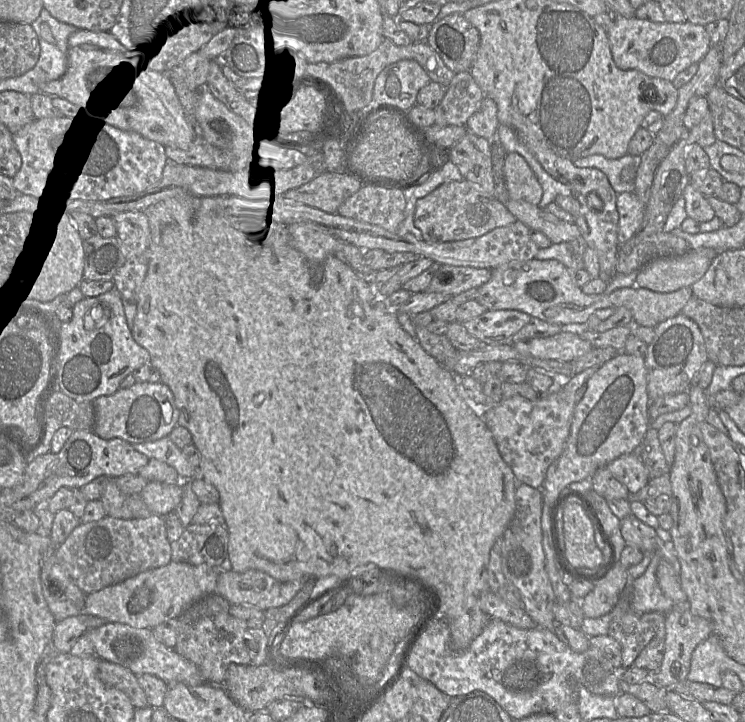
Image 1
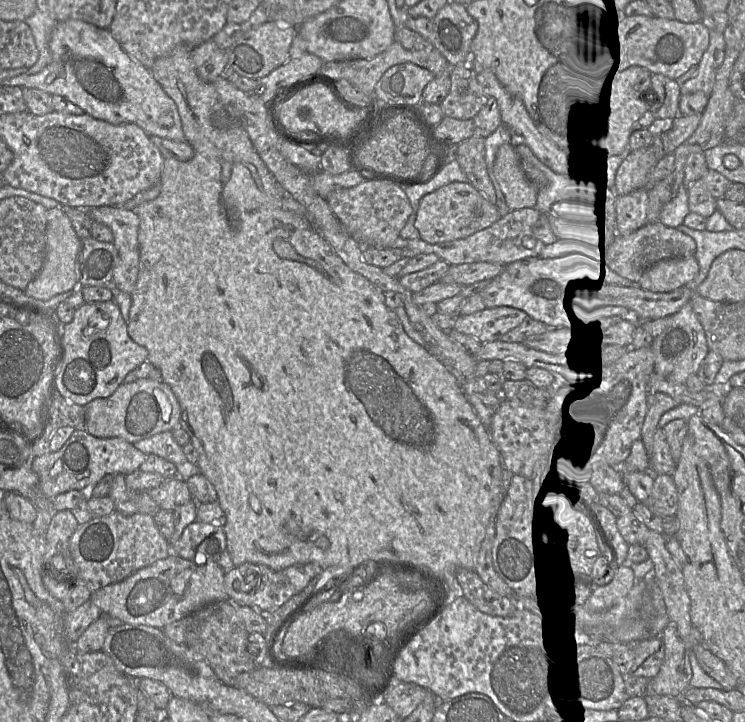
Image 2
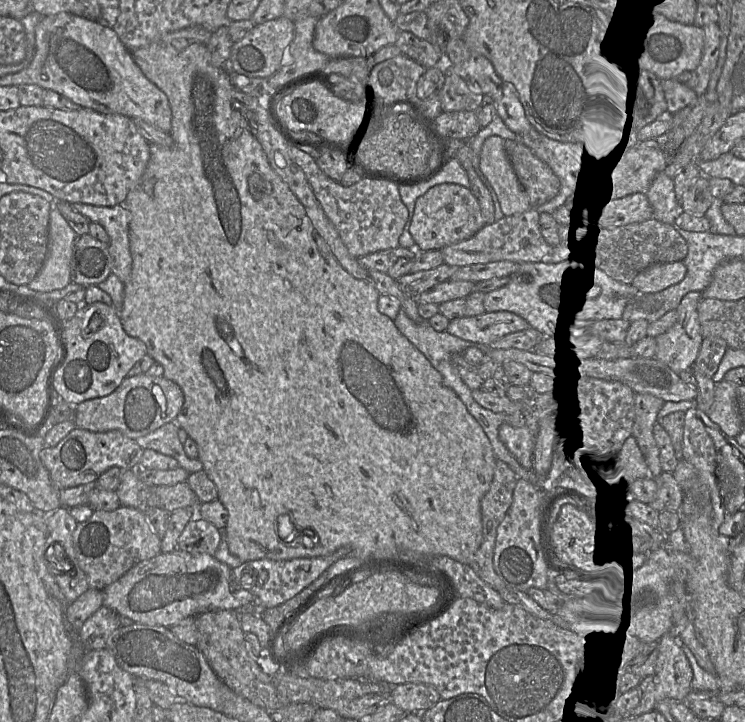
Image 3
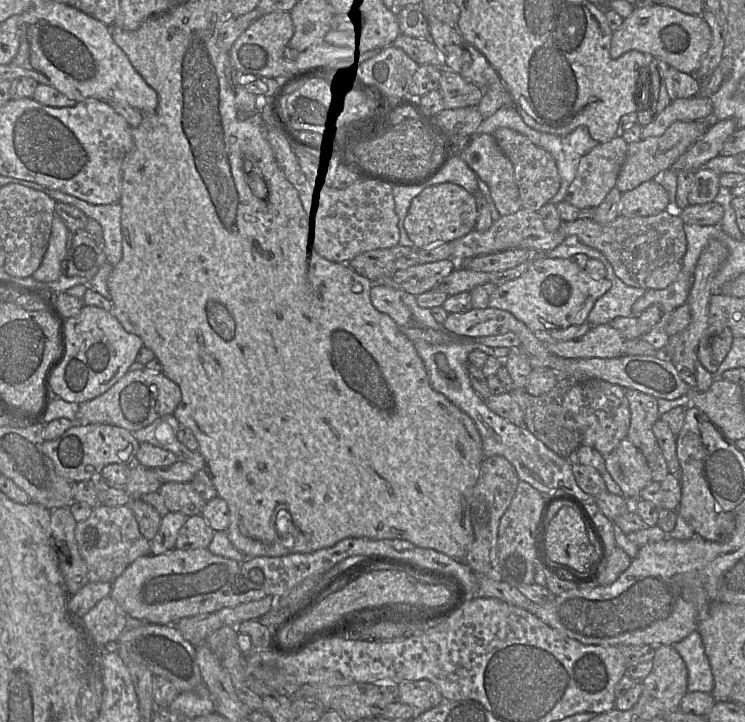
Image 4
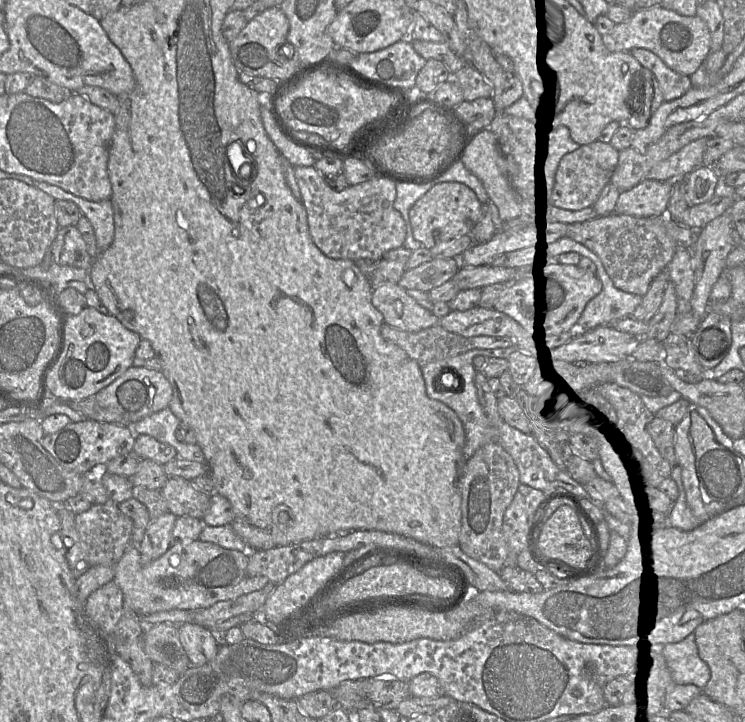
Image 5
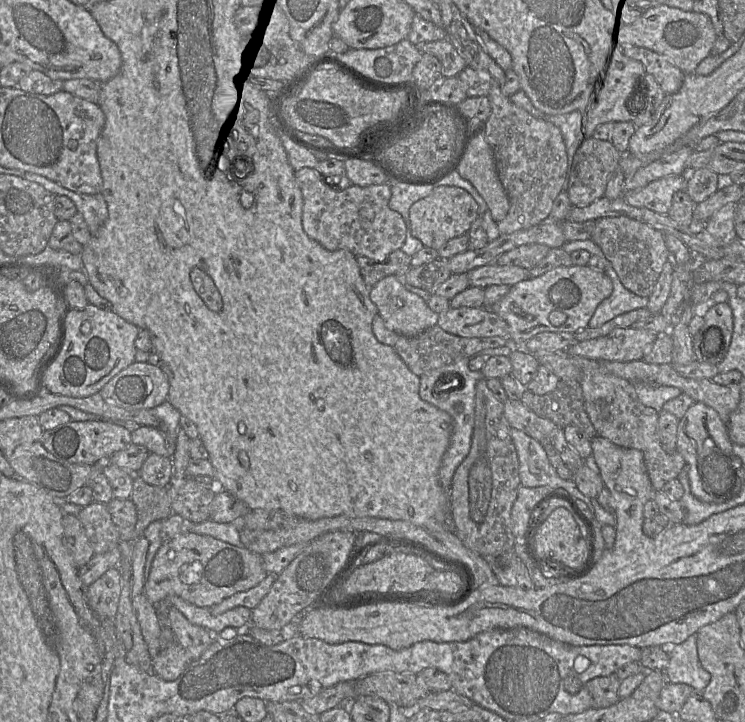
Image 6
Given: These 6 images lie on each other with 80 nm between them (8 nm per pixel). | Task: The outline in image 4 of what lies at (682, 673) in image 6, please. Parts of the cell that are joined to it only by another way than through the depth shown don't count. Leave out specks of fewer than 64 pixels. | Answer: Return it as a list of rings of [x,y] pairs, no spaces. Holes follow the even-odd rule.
[[[693,631],[673,646],[687,667],[688,691],[711,693],[714,687],[714,677],[698,631]]]

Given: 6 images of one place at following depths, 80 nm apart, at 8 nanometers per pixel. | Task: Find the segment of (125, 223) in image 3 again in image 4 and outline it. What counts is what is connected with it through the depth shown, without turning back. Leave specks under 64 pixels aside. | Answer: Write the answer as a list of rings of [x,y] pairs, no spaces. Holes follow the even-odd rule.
[[[21,181],[20,184],[35,187],[47,194],[55,202],[62,202],[75,206],[81,210],[89,219],[97,221],[103,230],[103,250],[107,262],[112,266],[119,263],[122,258],[122,231],[121,213],[122,207],[119,202],[105,205],[94,205],[84,200],[65,194],[58,190],[51,190],[35,182]]]

